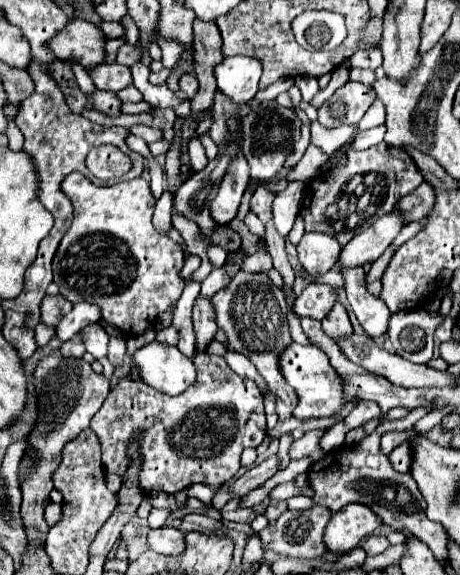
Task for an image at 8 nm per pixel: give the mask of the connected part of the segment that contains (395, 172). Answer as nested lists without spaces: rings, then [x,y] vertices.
[[[379,143],[365,151],[351,151],[347,157],[349,161],[345,167],[335,169],[329,177],[317,175],[307,185],[301,209],[305,231],[333,235],[341,247],[347,245],[357,233],[367,229],[375,217],[391,211],[399,199],[423,183],[423,173],[405,149]]]

